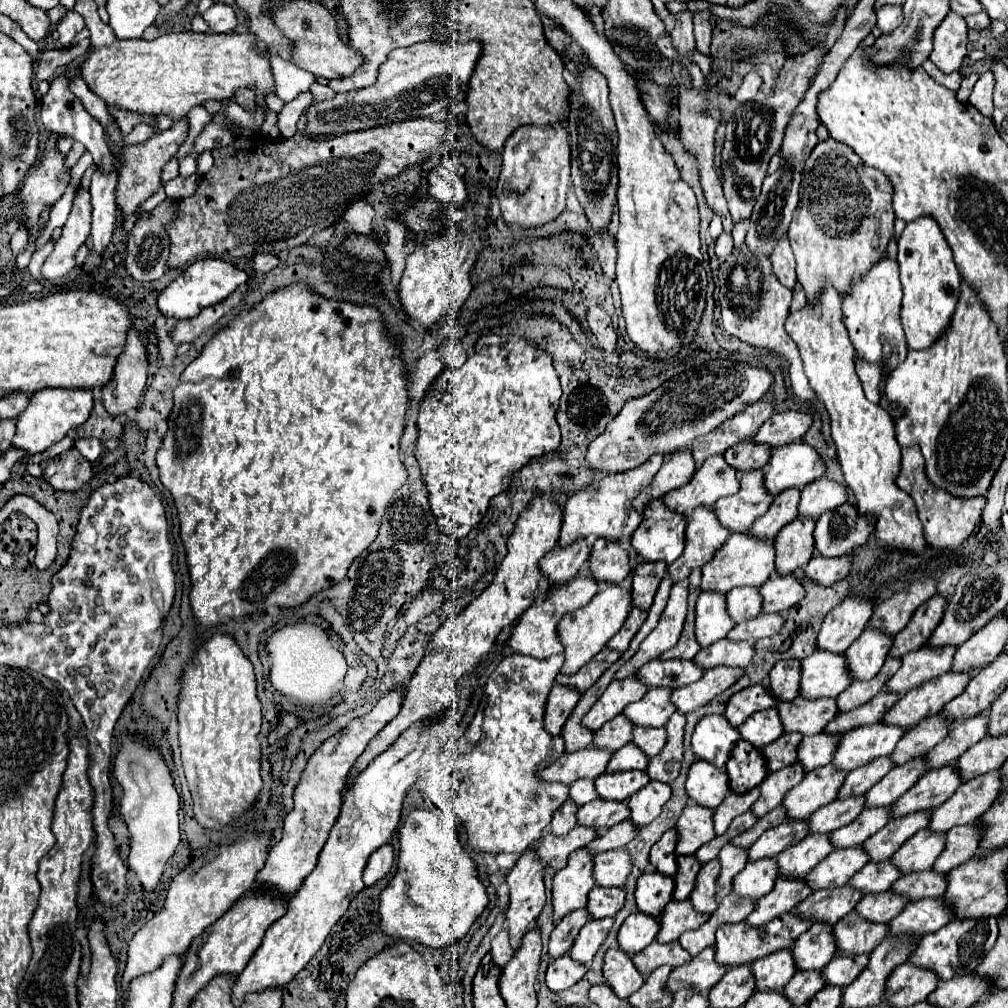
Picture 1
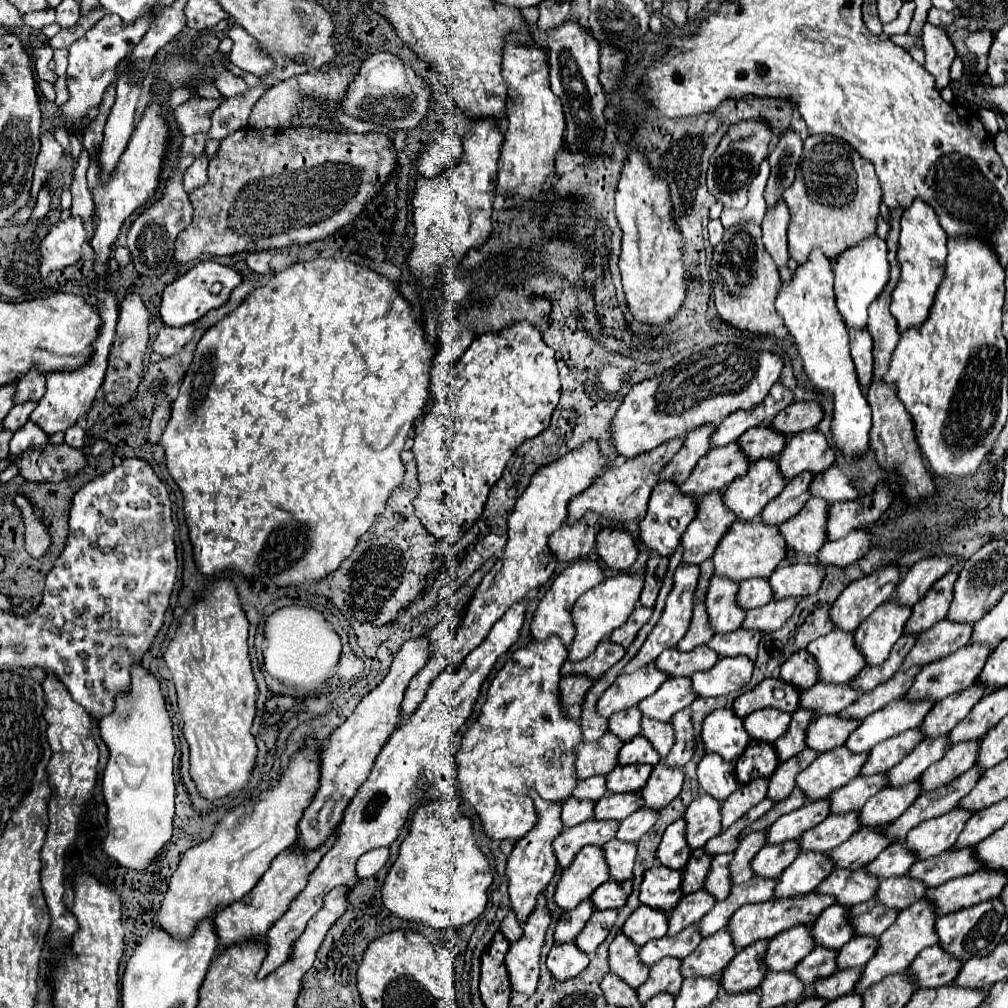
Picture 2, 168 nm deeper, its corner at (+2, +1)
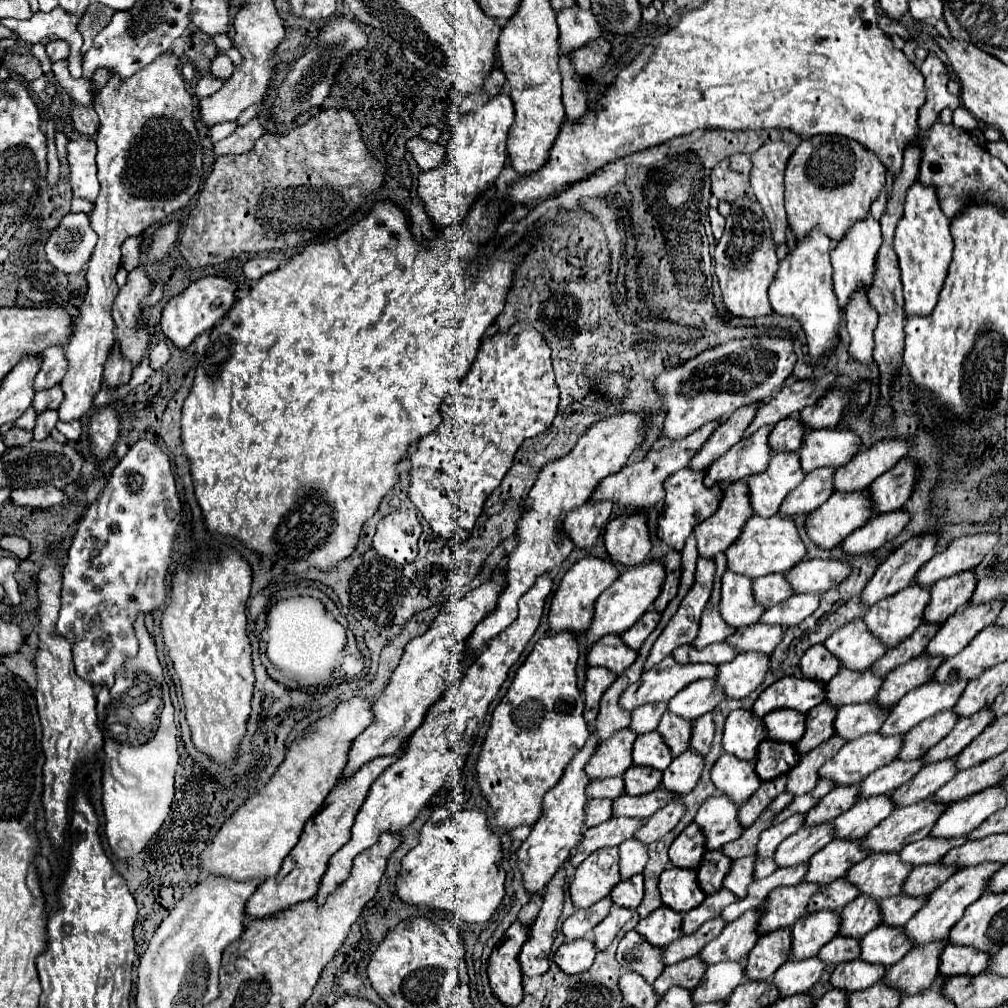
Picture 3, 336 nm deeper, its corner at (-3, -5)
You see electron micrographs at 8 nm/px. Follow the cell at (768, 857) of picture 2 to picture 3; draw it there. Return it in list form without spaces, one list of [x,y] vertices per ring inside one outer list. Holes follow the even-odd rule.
[[[827,822],[819,824],[815,828],[799,828],[795,834],[785,838],[777,846],[775,864],[779,868],[807,864],[809,858],[817,850],[821,850],[823,846],[827,846],[831,842],[831,834],[827,834],[827,830],[831,830],[831,822],[829,824]]]

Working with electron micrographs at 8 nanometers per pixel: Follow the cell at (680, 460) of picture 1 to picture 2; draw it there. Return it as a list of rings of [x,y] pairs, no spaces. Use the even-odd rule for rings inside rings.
[[[704,424],[702,428],[688,432],[680,452],[660,472],[660,480],[672,480],[680,486],[690,476],[698,460],[710,450],[710,436],[714,434],[714,428],[718,428],[718,424]]]

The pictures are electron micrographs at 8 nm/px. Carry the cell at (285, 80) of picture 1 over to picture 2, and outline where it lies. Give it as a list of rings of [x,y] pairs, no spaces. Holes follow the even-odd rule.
[[[232,26],[228,30],[228,38],[232,38],[234,42],[230,52],[230,60],[234,66],[256,76],[266,76],[272,70],[274,62],[270,60],[270,56],[264,56],[264,52],[258,48],[258,42],[250,34],[246,34],[244,28]]]

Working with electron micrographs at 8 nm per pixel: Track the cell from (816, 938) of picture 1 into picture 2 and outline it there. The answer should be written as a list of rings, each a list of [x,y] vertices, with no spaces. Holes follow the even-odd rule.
[[[832,904],[818,916],[818,920],[812,926],[812,934],[816,938],[816,944],[840,950],[852,936],[854,928],[850,928],[850,908],[844,904]]]

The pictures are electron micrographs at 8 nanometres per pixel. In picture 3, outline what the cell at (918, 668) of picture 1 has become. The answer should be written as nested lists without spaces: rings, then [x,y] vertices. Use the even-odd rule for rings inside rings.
[[[991,602],[987,606],[965,606],[957,610],[947,622],[941,624],[939,632],[927,644],[929,656],[951,658],[959,654],[983,628],[991,626],[1003,608],[1003,602]]]

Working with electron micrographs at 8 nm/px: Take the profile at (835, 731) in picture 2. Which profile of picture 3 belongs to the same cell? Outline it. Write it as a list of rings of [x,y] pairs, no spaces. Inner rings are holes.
[[[873,702],[843,706],[835,718],[835,734],[847,740],[861,738],[865,734],[879,732],[879,726],[885,722],[889,708],[877,708]]]

